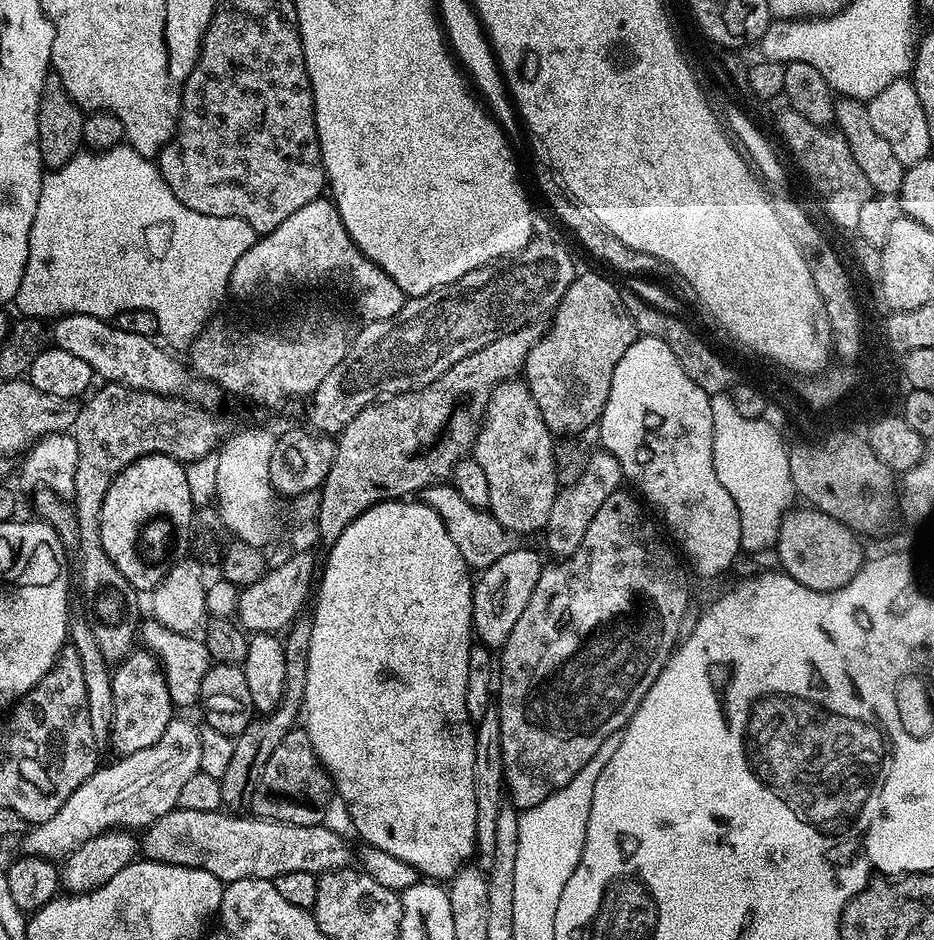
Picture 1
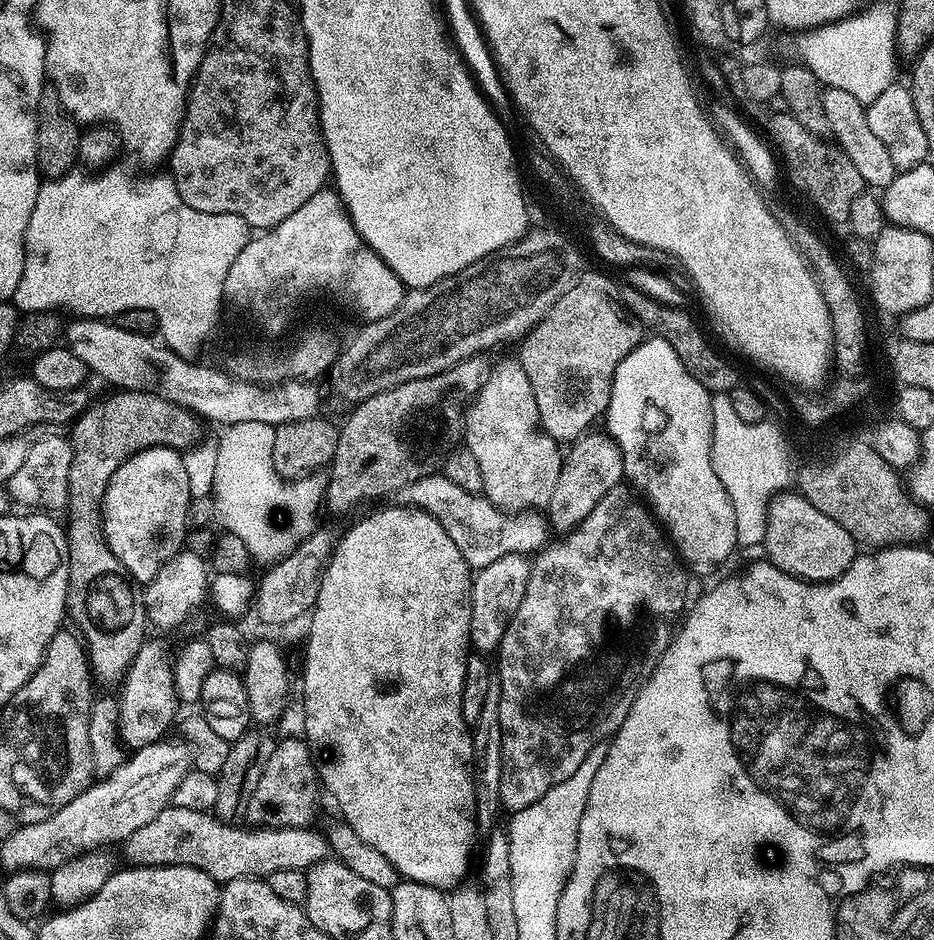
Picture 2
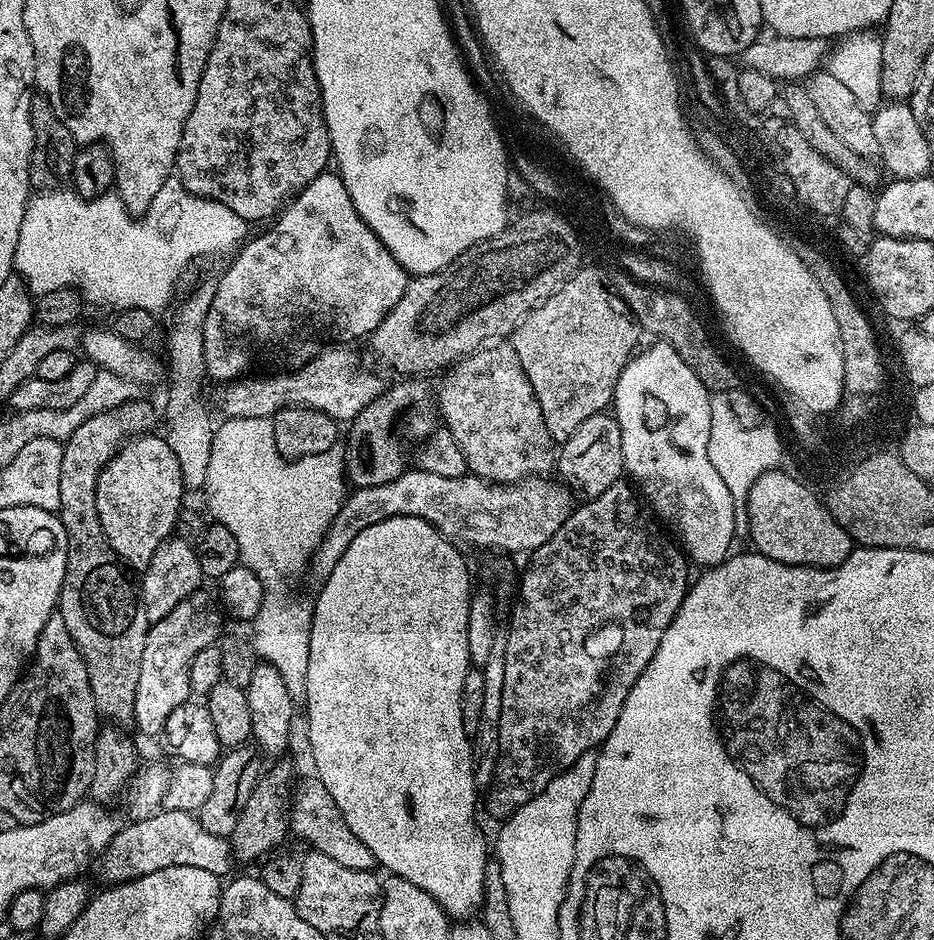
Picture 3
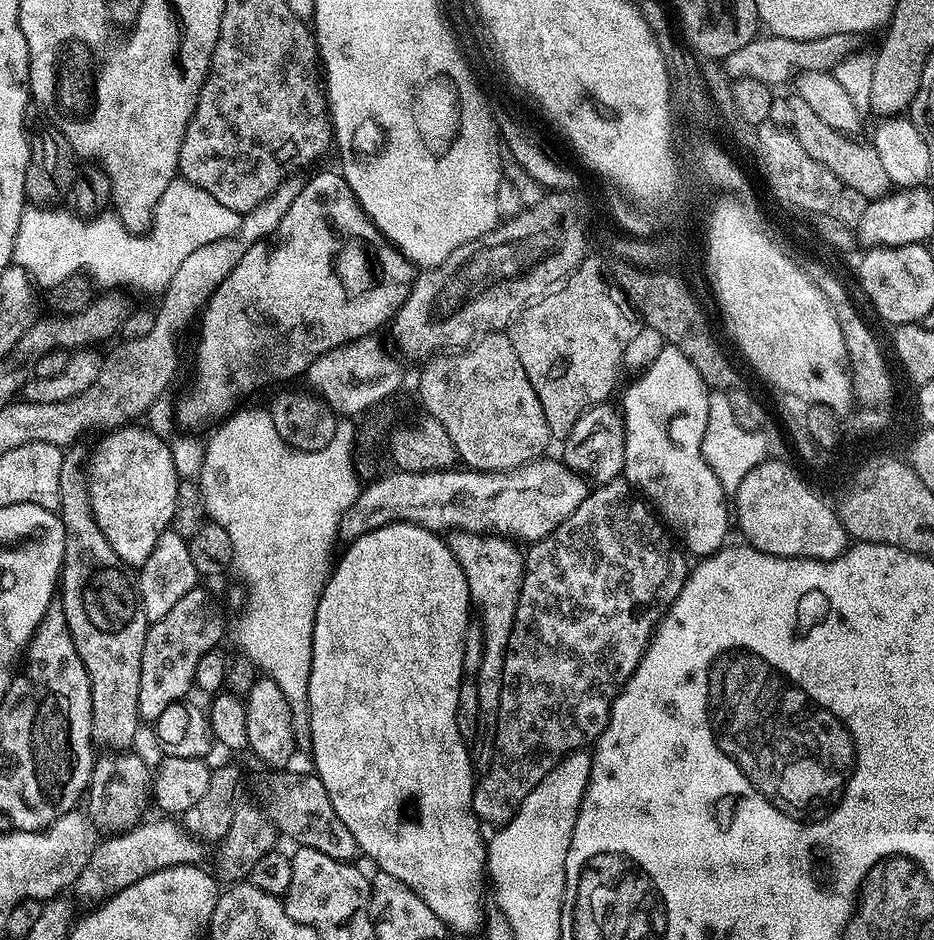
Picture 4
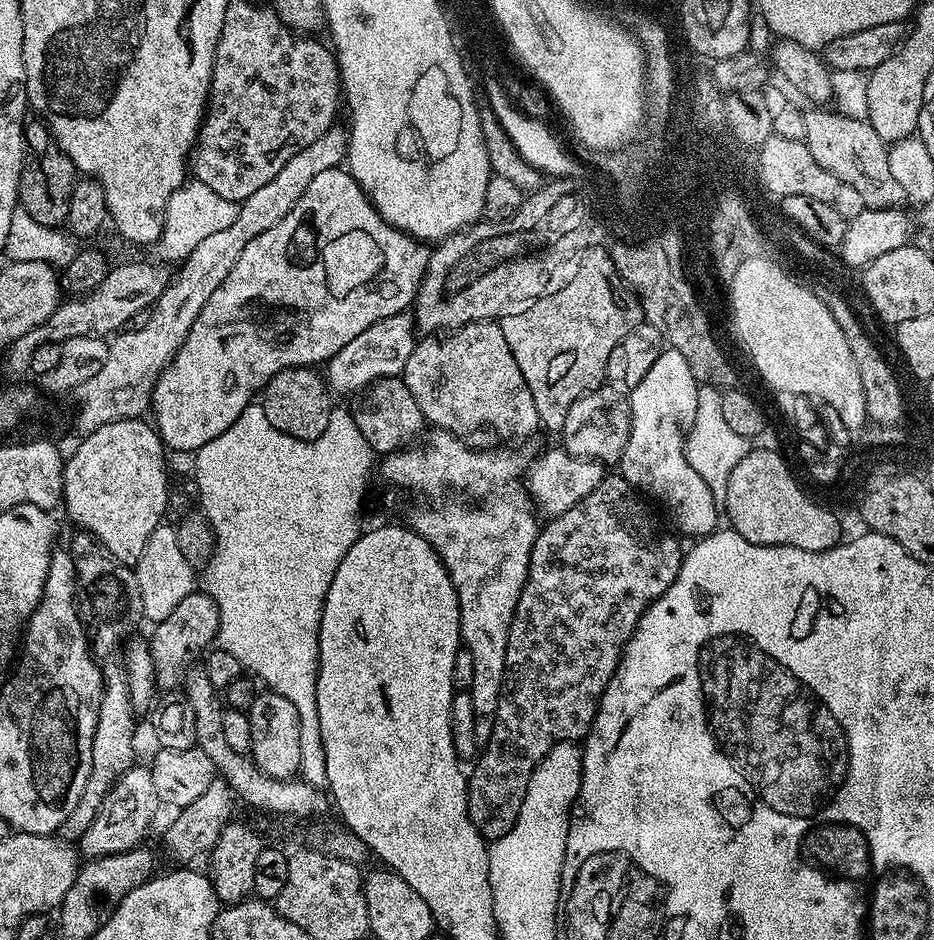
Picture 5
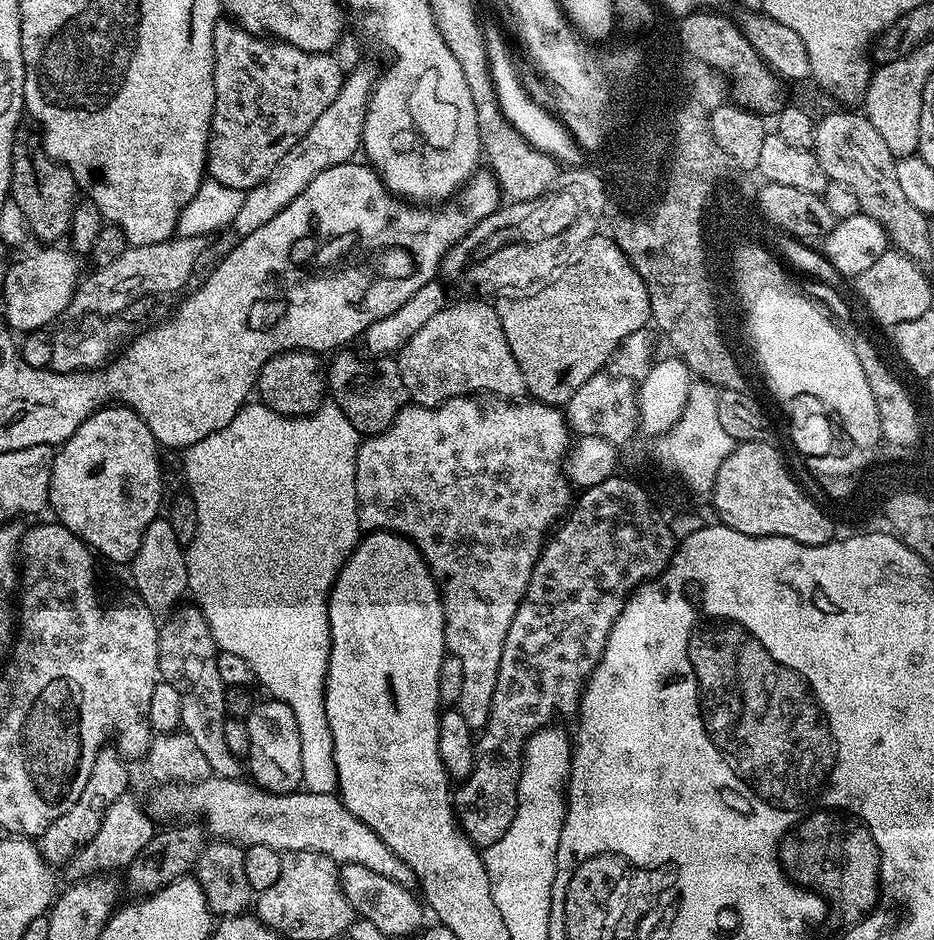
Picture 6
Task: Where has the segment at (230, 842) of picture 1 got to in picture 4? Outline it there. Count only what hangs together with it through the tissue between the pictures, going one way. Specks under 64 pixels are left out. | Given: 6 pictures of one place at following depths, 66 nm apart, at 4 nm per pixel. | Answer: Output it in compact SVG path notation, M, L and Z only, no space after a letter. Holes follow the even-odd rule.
M160 818L141 822L130 832L111 835L95 845L86 862L82 866L82 874L78 874L74 885L75 899L85 900L90 906L99 906L114 894L126 890L126 886L134 886L142 878L154 874L158 870L173 868L179 864L199 865L201 841L193 838L175 819Z

